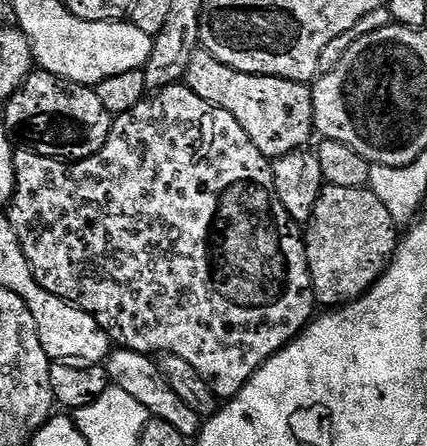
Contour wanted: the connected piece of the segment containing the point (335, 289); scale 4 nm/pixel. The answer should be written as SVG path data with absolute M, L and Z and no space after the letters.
M325 185L314 215L308 220L304 250L312 276L312 291L324 307L339 307L356 301L383 275L398 244L398 226L386 206L365 187Z

